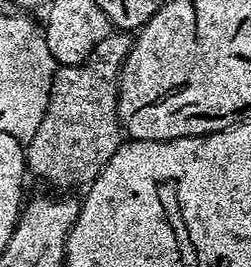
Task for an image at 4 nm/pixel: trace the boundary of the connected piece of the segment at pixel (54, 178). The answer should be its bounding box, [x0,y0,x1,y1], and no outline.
[26,31,133,191]

